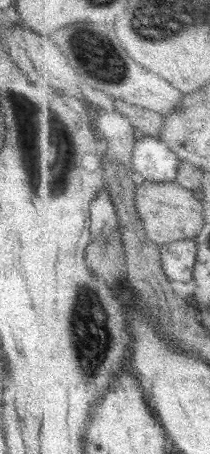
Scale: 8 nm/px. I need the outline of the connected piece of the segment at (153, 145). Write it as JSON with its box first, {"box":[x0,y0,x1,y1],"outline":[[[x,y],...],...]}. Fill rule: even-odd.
{"box":[133,136,182,182],"outline":[[[144,136],[138,140],[133,169],[140,179],[153,182],[177,182],[182,159],[165,141],[157,136]]]}

